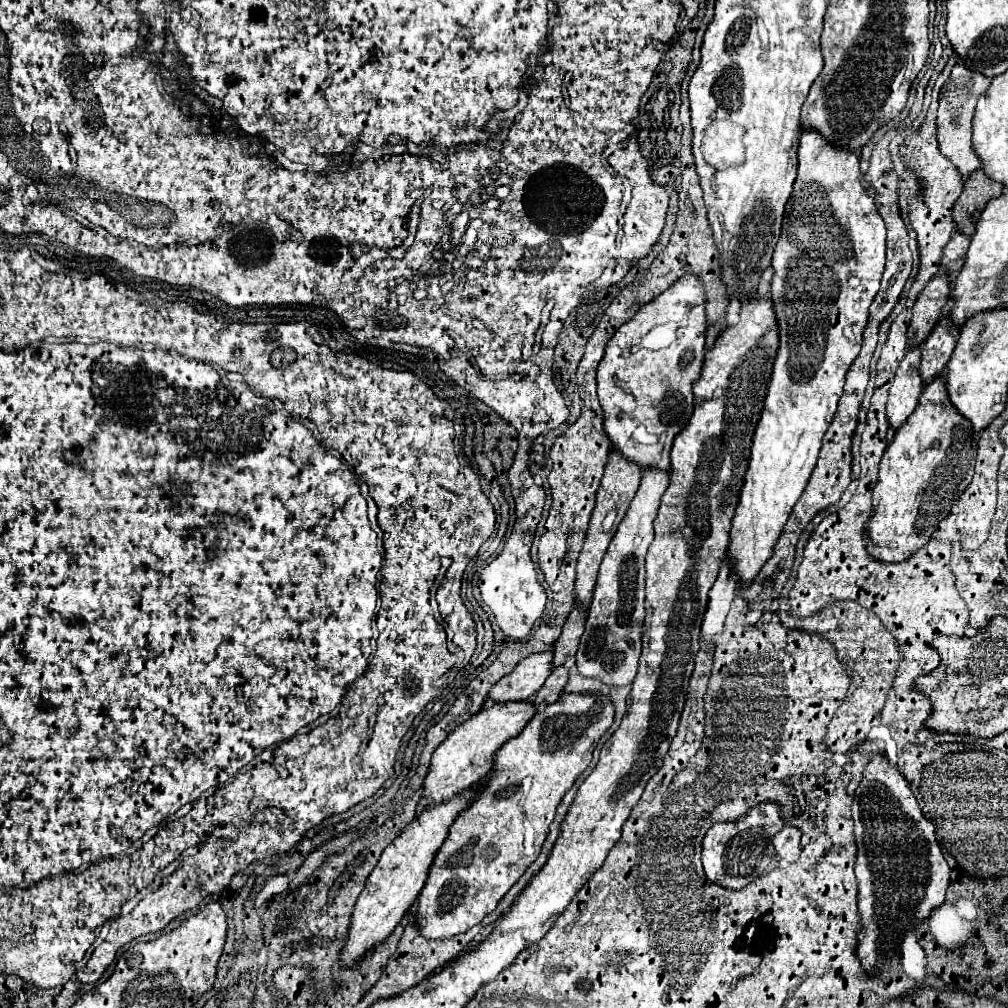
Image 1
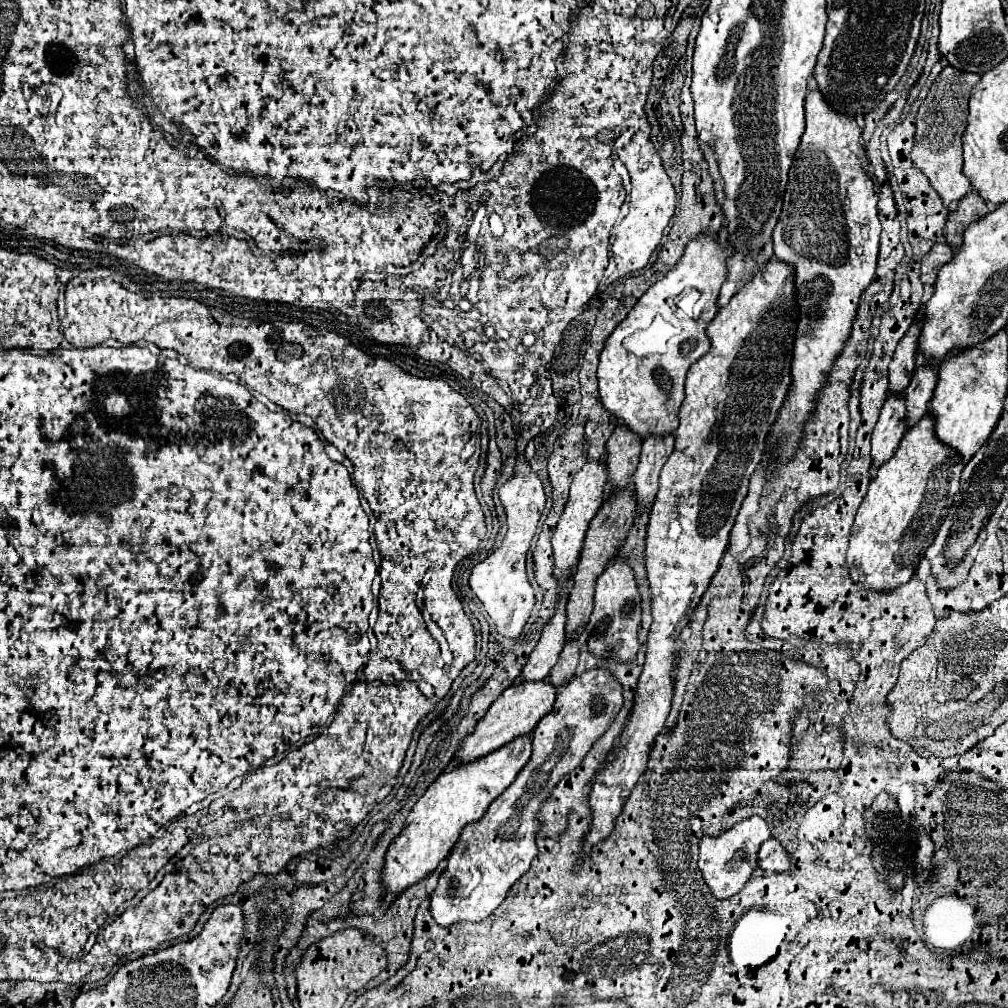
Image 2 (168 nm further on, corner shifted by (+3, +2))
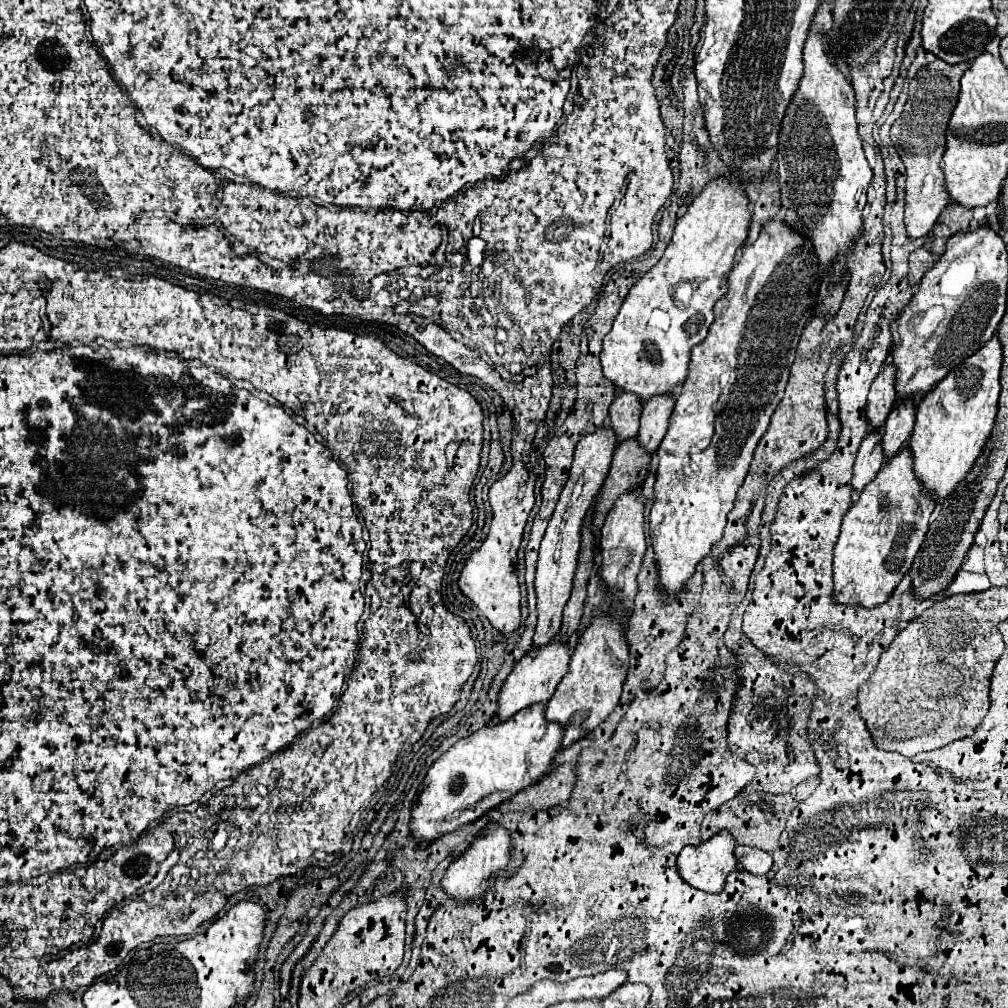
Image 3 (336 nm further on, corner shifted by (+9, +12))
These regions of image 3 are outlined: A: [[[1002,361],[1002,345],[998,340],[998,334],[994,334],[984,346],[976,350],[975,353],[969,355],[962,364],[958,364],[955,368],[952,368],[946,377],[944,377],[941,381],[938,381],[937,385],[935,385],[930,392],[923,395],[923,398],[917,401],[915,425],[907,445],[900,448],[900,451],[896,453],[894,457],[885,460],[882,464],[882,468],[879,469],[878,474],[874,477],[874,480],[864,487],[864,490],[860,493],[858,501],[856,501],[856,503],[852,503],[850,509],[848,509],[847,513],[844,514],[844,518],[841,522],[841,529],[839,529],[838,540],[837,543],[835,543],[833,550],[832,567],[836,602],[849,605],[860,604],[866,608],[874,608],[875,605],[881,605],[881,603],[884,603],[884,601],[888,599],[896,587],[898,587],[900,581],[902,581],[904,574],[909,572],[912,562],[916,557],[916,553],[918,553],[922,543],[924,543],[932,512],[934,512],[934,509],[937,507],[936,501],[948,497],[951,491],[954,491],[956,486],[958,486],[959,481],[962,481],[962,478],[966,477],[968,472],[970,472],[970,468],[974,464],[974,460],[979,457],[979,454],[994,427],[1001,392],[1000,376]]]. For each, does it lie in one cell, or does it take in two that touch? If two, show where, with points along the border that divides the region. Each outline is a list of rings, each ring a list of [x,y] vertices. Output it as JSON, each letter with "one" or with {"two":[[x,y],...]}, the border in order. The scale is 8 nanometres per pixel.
{"A":{"two":[[907,443],[915,475],[923,488],[936,500]]}}

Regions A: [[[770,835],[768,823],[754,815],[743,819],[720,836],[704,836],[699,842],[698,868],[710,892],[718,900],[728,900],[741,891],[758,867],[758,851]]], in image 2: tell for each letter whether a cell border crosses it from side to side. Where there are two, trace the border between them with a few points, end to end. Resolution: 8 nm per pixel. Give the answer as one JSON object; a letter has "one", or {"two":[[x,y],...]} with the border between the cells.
{"A":"one"}

